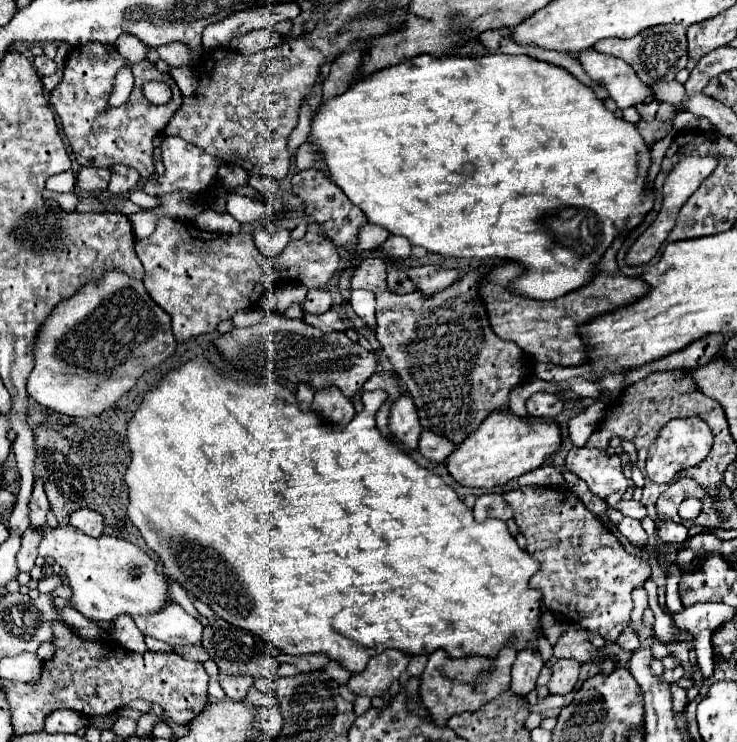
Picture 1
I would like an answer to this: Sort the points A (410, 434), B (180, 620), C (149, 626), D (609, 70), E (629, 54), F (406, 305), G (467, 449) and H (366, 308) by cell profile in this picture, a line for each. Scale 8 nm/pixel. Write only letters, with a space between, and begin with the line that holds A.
A
B C
D
E
F
G
H

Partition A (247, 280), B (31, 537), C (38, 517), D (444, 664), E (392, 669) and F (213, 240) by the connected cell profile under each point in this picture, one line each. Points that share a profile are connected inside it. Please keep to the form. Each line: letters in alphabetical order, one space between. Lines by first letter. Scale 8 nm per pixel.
A F
B
C
D
E

